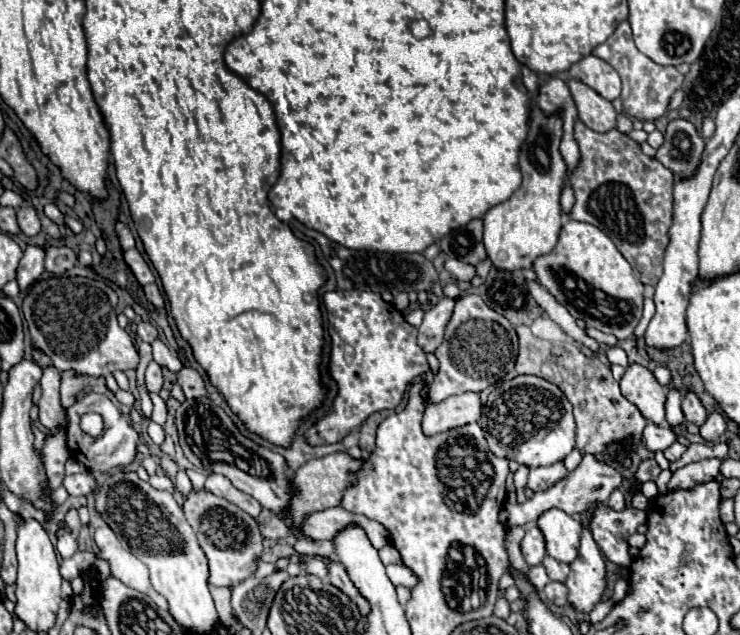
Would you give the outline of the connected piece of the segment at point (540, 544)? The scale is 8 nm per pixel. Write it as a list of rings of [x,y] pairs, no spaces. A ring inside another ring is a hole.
[[[530,526],[520,542],[520,548],[522,548],[522,556],[524,560],[528,562],[528,566],[536,566],[542,562],[544,554],[546,554],[546,548],[544,548],[544,536],[542,532],[536,528],[536,526]]]

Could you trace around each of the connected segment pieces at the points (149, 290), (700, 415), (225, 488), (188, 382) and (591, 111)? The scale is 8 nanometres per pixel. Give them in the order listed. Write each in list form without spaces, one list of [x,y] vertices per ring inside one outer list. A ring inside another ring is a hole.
[[[148,284],[148,286],[144,288],[144,294],[146,294],[146,298],[148,298],[156,308],[164,308],[164,298],[162,298],[162,294],[160,294],[160,290],[158,290],[156,284]]]
[[[686,394],[682,398],[682,412],[684,412],[686,422],[692,422],[696,426],[702,426],[706,422],[706,416],[708,416],[706,408],[702,406],[702,402],[696,394]]]
[[[210,474],[208,480],[206,480],[206,484],[204,484],[204,488],[210,490],[214,496],[230,500],[232,504],[236,504],[238,508],[242,508],[244,512],[248,512],[254,518],[262,512],[262,506],[254,498],[250,498],[248,494],[240,492],[238,488],[234,488],[232,482],[228,478],[224,478],[222,474]]]
[[[182,368],[180,374],[178,374],[178,384],[182,386],[186,398],[202,398],[202,396],[208,396],[200,372],[194,370],[194,368]]]
[[[568,80],[568,88],[578,108],[578,116],[588,128],[592,128],[594,132],[608,132],[616,126],[616,110],[612,102],[578,80]]]

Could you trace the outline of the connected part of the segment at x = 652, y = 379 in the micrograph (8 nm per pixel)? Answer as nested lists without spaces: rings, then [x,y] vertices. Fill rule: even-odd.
[[[630,364],[620,378],[622,394],[636,404],[644,418],[662,426],[664,424],[664,404],[666,388],[658,384],[656,376],[642,364]]]

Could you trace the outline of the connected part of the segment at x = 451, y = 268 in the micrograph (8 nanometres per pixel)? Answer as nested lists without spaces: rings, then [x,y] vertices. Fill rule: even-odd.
[[[446,258],[444,268],[456,276],[456,280],[472,280],[476,276],[476,266],[466,262],[458,262],[458,258]]]

